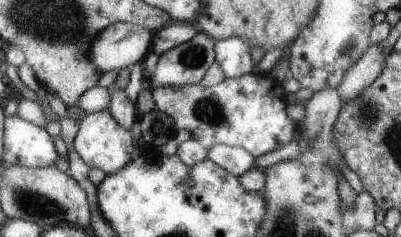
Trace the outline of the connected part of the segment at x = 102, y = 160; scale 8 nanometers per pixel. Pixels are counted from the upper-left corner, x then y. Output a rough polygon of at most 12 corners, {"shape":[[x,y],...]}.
{"shape":[[106,111],[78,121],[74,149],[90,169],[118,173],[135,138]]}

